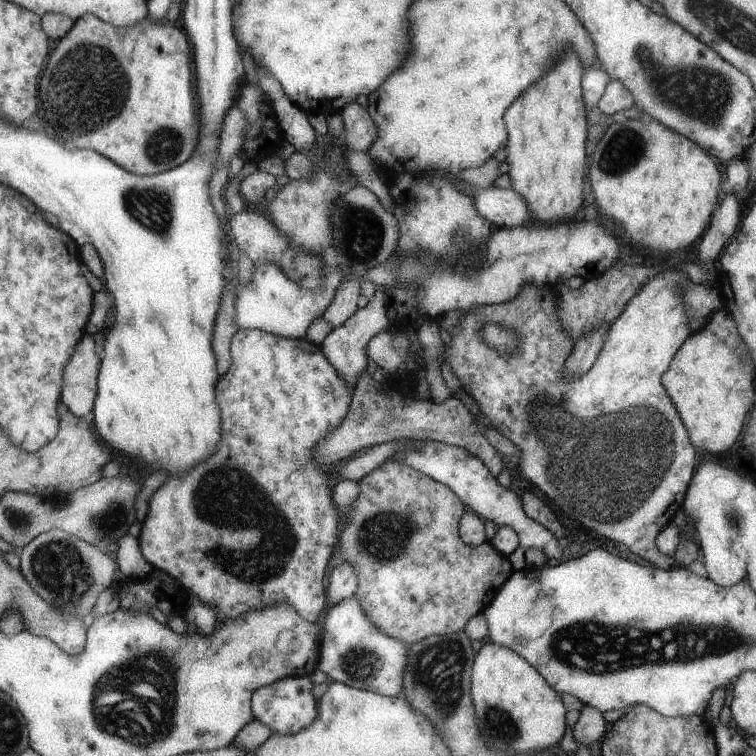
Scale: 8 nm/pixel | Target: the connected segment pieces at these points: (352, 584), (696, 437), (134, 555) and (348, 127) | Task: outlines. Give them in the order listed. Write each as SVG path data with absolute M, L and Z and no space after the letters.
M340 559L335 560L332 570L328 573L327 579L327 599L331 606L337 602L354 596L357 588L357 576L353 572L353 566L342 562Z
M724 309L715 310L709 322L701 330L690 332L690 336L683 341L681 348L674 354L669 368L662 374L662 385L673 400L682 422L687 426L690 442L695 444L695 448L707 454L719 454L735 442L735 438L740 436L743 418L755 400L753 384L751 384L755 364L754 360L749 358L749 353L738 333L734 319Z
M129 533L123 534L123 538L120 538L116 545L119 549L115 550L113 556L115 562L118 562L119 570L124 578L141 580L155 570L151 563L143 558L137 539L130 536Z
M349 102L338 112L343 126L343 144L353 152L365 152L377 140L377 126L365 107Z

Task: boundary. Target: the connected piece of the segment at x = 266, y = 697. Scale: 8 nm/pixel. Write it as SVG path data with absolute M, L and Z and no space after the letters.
M308 676L283 677L262 686L250 698L250 707L254 713L254 720L265 724L271 732L283 736L293 736L305 730L315 722L315 700L311 696L311 682Z

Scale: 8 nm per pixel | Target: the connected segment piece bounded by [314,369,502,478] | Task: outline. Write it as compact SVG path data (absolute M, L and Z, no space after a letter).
M365 369L357 378L357 384L355 384L355 390L350 400L349 412L343 418L342 424L337 429L331 430L331 434L327 434L327 438L318 442L318 450L314 455L318 456L317 460L319 463L323 463L323 466L330 465L337 460L351 457L352 453L393 439L422 439L457 446L467 450L469 454L473 454L477 460L481 460L481 464L489 470L489 474L493 478L502 470L501 455L485 440L485 436L477 428L473 416L457 398L450 395L443 402L435 404L431 400L409 400L409 398L399 400L397 392L387 392L383 396L381 388L365 372Z

